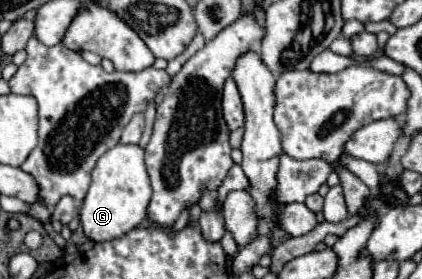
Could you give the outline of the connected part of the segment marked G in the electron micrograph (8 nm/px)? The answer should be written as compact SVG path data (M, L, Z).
M124 145L108 149L92 171L92 183L80 209L80 223L88 239L108 241L122 237L146 219L146 207L152 197L150 177L144 165L144 149L140 145Z

